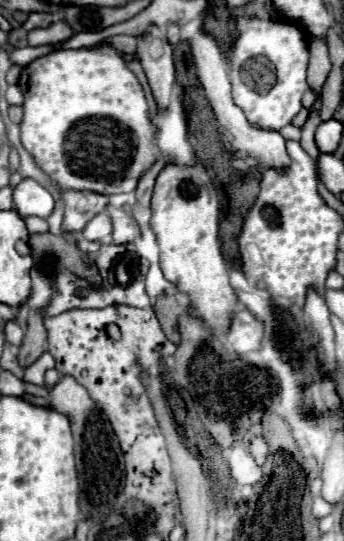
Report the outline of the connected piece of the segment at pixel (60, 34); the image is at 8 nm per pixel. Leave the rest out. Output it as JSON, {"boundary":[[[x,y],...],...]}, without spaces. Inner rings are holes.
{"boundary":[[[63,20],[51,24],[49,28],[37,28],[29,32],[29,46],[41,46],[41,44],[57,44],[73,36],[73,30]]]}

